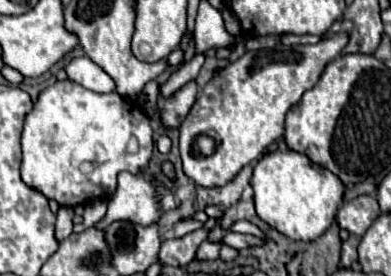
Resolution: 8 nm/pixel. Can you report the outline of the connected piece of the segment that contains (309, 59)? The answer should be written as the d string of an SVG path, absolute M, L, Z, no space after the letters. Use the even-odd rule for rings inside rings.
M340 31L316 45L278 45L270 51L246 51L238 61L220 69L208 85L200 89L194 107L180 125L180 153L186 155L182 157L184 173L202 187L216 187L232 181L244 165L264 151L264 147L284 135L284 117L288 109L318 81L324 67L338 57L346 43L346 33ZM200 133L216 141L216 149L208 157L200 155L196 149L196 137Z

